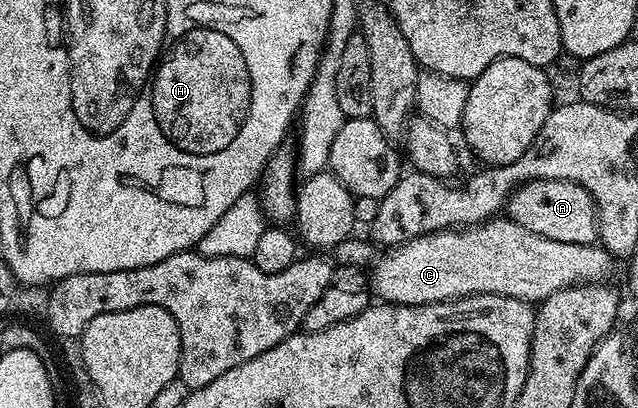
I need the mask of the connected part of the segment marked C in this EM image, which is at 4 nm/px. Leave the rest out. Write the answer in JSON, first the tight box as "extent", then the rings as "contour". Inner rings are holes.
{"extent":[371,216,615,306],"contour":[[[497,216],[488,222],[483,222],[475,226],[465,229],[454,228],[452,230],[438,230],[436,234],[424,234],[418,238],[410,238],[395,246],[386,249],[373,262],[371,266],[371,290],[374,295],[377,294],[382,303],[392,304],[394,306],[422,306],[428,302],[448,302],[454,298],[468,298],[471,294],[498,294],[499,296],[511,296],[515,300],[523,300],[530,304],[539,304],[547,296],[551,296],[551,292],[559,292],[568,286],[579,286],[582,284],[601,284],[613,274],[613,265],[615,259],[612,254],[605,251],[604,246],[594,244],[592,246],[584,246],[583,244],[563,244],[563,240],[547,240],[547,236],[535,236],[535,232],[527,232],[527,228],[523,228],[519,224],[512,222],[507,216]]]}

